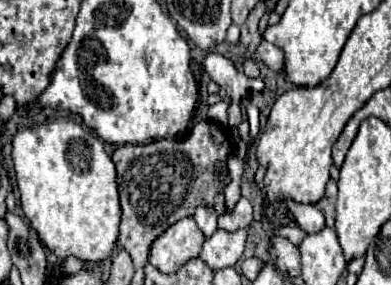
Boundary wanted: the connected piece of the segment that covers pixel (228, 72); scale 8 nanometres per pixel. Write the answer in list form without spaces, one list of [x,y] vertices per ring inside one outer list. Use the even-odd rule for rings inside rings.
[[[209,51],[203,57],[203,69],[209,73],[209,77],[227,91],[227,95],[233,101],[243,101],[247,95],[247,89],[255,89],[255,91],[263,91],[263,81],[261,79],[249,79],[243,75],[243,71],[239,71],[235,67],[235,63],[231,59],[227,59],[221,53],[213,53]]]

